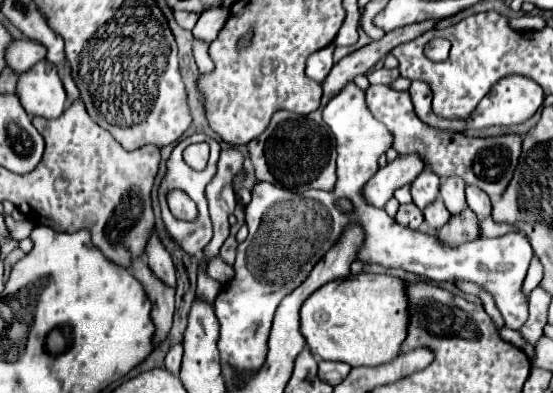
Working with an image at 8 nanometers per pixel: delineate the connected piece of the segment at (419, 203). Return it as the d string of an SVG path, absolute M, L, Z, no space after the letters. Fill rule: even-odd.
M423 170L411 184L411 196L413 196L413 204L417 208L425 208L429 206L431 202L437 200L439 196L439 186L441 186L441 180L437 178L437 174L429 172L429 170Z

